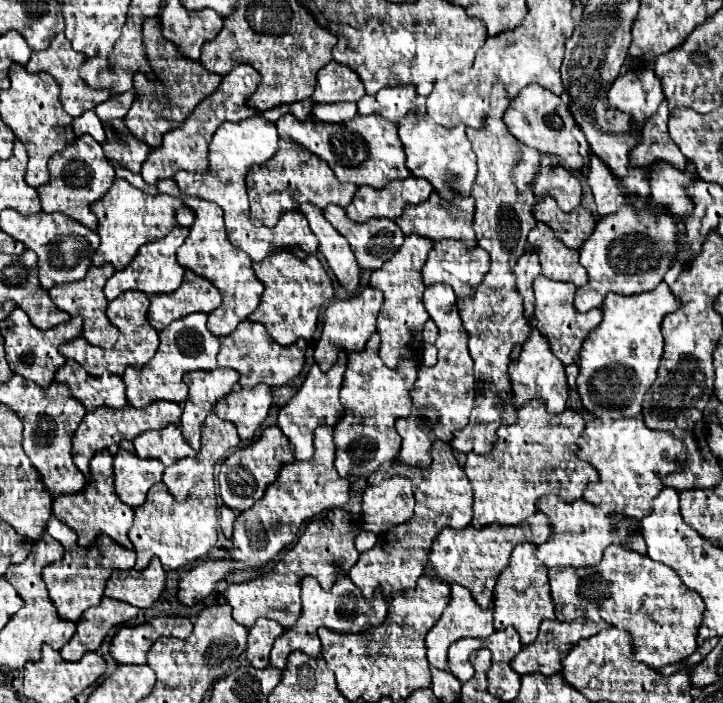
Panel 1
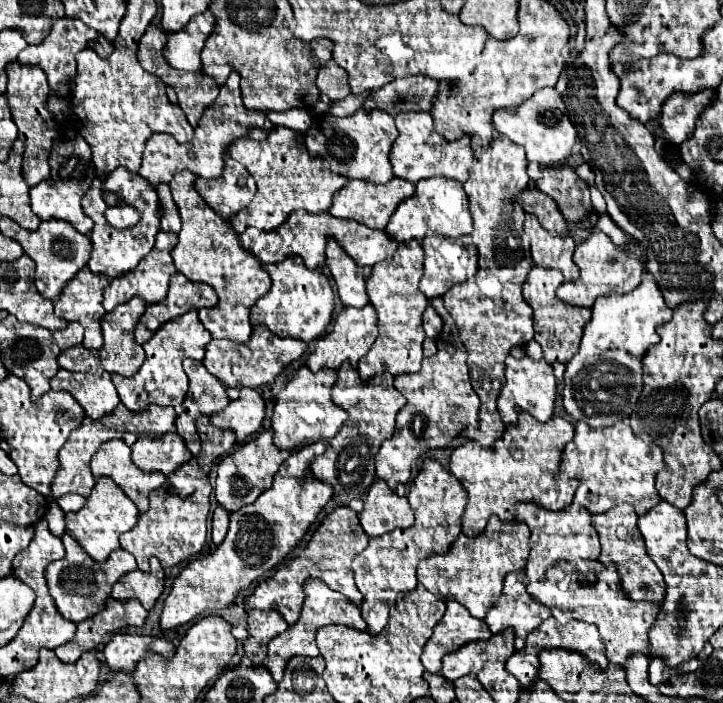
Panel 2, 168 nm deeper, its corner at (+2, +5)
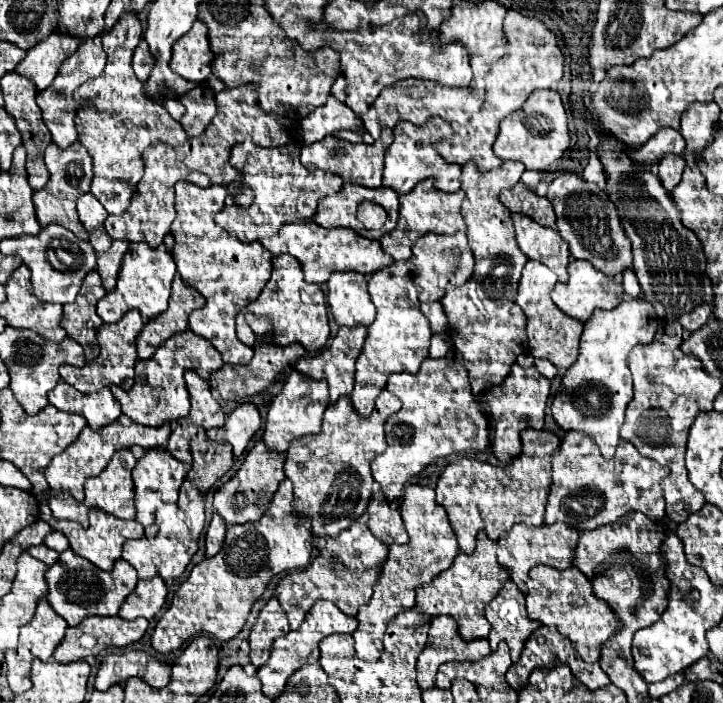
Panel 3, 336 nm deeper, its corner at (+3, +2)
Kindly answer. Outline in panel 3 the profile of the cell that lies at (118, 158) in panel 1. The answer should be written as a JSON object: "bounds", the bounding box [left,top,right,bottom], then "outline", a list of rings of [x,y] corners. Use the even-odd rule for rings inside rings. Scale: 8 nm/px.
{"bounds":[75,15,187,215],"outline":[[[123,15],[117,25],[103,35],[103,49],[107,53],[107,65],[103,73],[97,79],[89,79],[77,89],[77,99],[85,101],[85,107],[79,109],[75,125],[79,131],[79,141],[93,157],[95,171],[91,193],[111,215],[123,215],[127,211],[143,173],[141,155],[151,143],[177,147],[187,141],[187,133],[185,129],[181,129],[181,123],[175,121],[165,111],[165,107],[149,101],[141,93],[143,83],[137,81],[131,67],[131,57],[141,41],[141,33],[143,29],[137,21],[137,15]]]}

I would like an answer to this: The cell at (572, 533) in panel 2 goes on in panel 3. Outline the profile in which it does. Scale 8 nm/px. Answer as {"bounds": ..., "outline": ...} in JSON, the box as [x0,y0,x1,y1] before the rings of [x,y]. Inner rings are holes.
{"bounds":[497,525,577,594],"outline":[[[513,525],[513,529],[499,537],[497,545],[497,561],[503,569],[511,573],[511,581],[515,583],[521,593],[527,594],[526,581],[529,577],[529,569],[535,565],[549,565],[555,569],[569,569],[573,561],[573,549],[577,547],[577,529],[569,529],[569,525],[551,525],[551,527],[529,527],[529,525]]]}

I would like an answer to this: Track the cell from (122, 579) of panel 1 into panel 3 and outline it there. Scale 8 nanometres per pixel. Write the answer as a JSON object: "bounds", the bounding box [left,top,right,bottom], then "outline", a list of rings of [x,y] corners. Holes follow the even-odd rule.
{"bounds":[119,577,167,619],"outline":[[[151,577],[147,581],[139,581],[137,589],[125,599],[119,609],[119,615],[125,619],[153,619],[157,611],[165,605],[167,587],[161,577]]]}

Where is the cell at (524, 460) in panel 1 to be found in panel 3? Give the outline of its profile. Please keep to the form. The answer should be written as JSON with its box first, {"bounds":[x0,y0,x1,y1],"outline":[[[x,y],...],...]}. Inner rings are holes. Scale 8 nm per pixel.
{"bounds":[435,429,559,553],"outline":[[[527,429],[523,431],[523,451],[513,457],[505,467],[493,467],[489,463],[481,463],[477,459],[459,457],[439,477],[435,487],[437,503],[445,507],[449,515],[449,523],[457,535],[459,547],[463,553],[473,553],[475,537],[479,531],[485,531],[489,539],[497,541],[497,537],[509,531],[515,523],[525,523],[531,527],[543,525],[545,501],[549,493],[549,475],[551,475],[551,457],[545,455],[541,445],[535,445],[533,439],[551,437],[559,441],[555,435],[545,431]]]}

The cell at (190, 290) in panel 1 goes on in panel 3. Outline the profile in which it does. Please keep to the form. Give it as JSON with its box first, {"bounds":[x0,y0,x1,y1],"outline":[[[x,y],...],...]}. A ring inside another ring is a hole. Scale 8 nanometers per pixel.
{"bounds":[137,273,205,361],"outline":[[[175,273],[173,277],[173,289],[171,289],[171,301],[169,309],[155,317],[153,321],[147,321],[143,331],[137,337],[137,351],[139,359],[147,361],[153,357],[153,353],[173,335],[183,333],[189,329],[189,315],[191,311],[205,305],[205,297],[193,289],[187,287],[181,281],[181,275]]]}

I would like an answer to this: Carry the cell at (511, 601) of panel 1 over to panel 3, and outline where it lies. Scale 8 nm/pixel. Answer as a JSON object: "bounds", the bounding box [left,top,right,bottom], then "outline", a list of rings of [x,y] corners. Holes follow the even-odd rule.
{"bounds":[485,581,539,663],"outline":[[[507,581],[501,592],[485,607],[485,617],[491,623],[489,645],[495,651],[497,643],[505,641],[511,649],[511,661],[517,663],[529,635],[539,627],[527,617],[525,599],[513,581]]]}

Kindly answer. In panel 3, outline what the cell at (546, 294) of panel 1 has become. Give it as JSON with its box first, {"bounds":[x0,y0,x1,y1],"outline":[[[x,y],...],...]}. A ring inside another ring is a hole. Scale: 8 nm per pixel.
{"bounds":[517,261,583,369],"outline":[[[527,261],[523,267],[523,275],[519,279],[519,295],[517,295],[517,305],[523,309],[527,317],[527,339],[529,339],[529,351],[533,357],[547,359],[559,369],[569,369],[575,359],[577,359],[577,349],[579,349],[579,337],[583,333],[583,325],[573,319],[563,315],[551,301],[551,289],[557,283],[557,275],[541,265],[539,261]]]}

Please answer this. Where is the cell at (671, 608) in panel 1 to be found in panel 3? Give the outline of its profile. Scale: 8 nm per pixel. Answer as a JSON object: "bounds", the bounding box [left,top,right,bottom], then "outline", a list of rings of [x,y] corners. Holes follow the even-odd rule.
{"bounds":[525,565,617,663],"outline":[[[537,565],[529,571],[527,587],[529,593],[525,599],[529,617],[541,625],[555,625],[563,637],[571,639],[583,661],[597,663],[601,657],[601,641],[607,641],[607,637],[617,631],[617,615],[605,605],[605,601],[593,597],[593,589],[585,575],[573,567],[557,571],[547,565]]]}

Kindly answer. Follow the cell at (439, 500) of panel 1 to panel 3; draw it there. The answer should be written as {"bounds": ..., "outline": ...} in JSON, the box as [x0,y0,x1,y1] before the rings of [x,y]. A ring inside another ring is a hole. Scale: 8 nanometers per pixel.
{"bounds":[353,485,459,661],"outline":[[[407,485],[403,503],[399,507],[401,517],[407,525],[409,543],[407,545],[391,545],[389,557],[379,573],[379,579],[373,587],[371,601],[359,609],[357,613],[357,629],[353,633],[357,657],[363,661],[377,661],[383,649],[383,633],[387,625],[405,609],[415,605],[415,589],[427,581],[433,581],[435,575],[449,569],[459,553],[459,545],[455,533],[447,521],[445,509],[441,509],[435,501],[435,493],[429,487]]]}

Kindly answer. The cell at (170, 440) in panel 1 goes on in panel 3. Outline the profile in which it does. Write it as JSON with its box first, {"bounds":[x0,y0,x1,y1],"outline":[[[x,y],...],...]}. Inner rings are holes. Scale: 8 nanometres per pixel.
{"bounds":[133,449,189,537],"outline":[[[149,449],[133,469],[133,485],[135,485],[135,521],[143,523],[145,535],[153,537],[157,533],[157,525],[153,519],[145,519],[143,509],[151,501],[145,501],[145,495],[155,495],[161,503],[177,503],[179,487],[189,471],[189,463],[181,463],[175,457],[169,457],[165,449]]]}

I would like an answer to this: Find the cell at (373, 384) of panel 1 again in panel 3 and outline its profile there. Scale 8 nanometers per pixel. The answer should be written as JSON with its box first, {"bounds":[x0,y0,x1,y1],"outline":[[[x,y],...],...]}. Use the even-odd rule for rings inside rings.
{"bounds":[285,389,401,537],"outline":[[[387,389],[377,397],[377,405],[369,417],[357,417],[347,397],[325,409],[323,427],[317,435],[301,437],[289,445],[285,459],[285,475],[293,483],[293,513],[311,519],[311,533],[317,537],[337,537],[365,515],[373,493],[371,461],[387,447],[383,425],[389,415],[401,409],[401,401]]]}

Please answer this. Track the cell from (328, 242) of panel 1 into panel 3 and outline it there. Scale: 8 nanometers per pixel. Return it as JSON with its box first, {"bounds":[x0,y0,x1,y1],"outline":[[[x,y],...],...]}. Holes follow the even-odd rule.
{"bounds":[327,273,375,327],"outline":[[[333,273],[327,285],[327,303],[337,325],[369,327],[373,323],[375,309],[369,301],[365,277],[359,273]]]}

